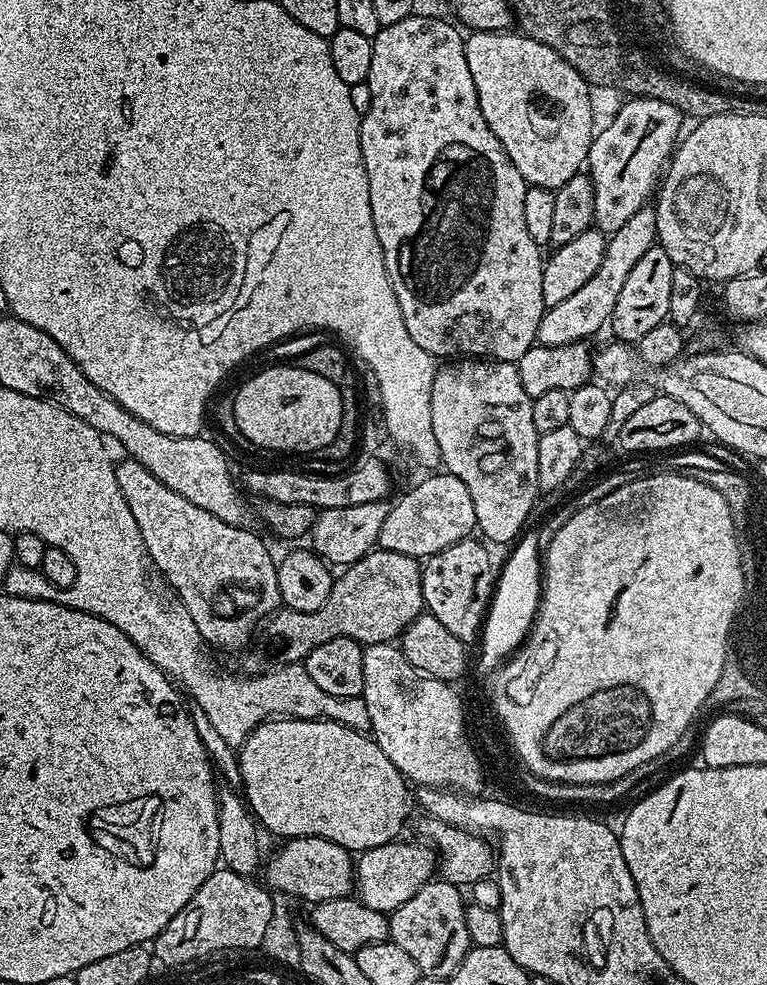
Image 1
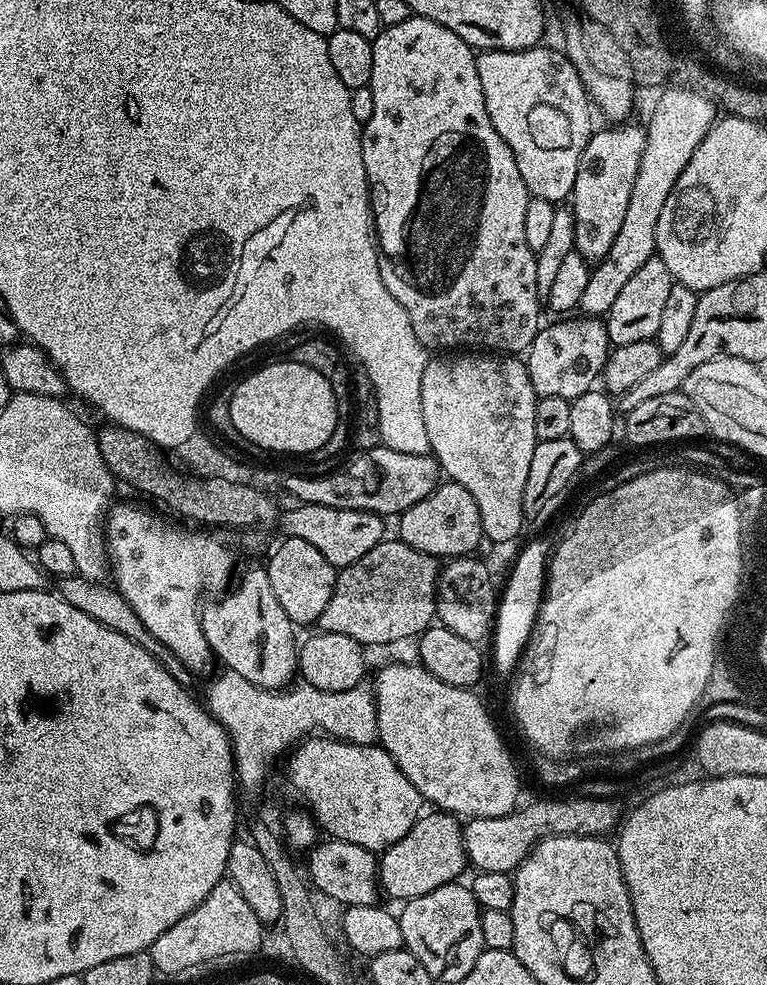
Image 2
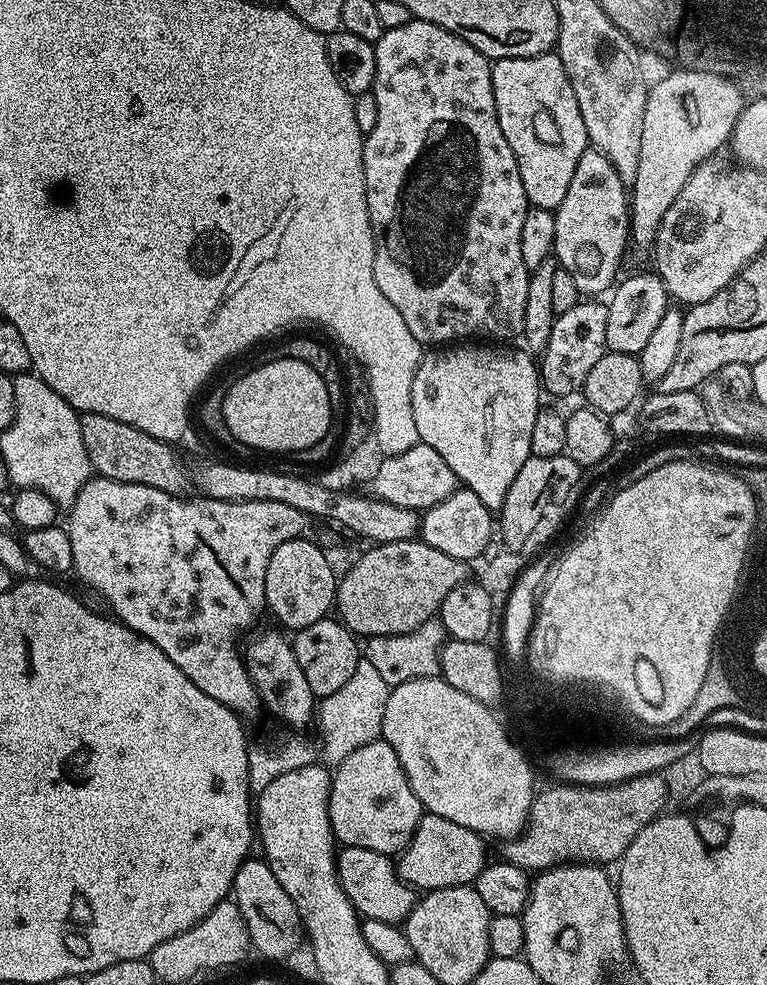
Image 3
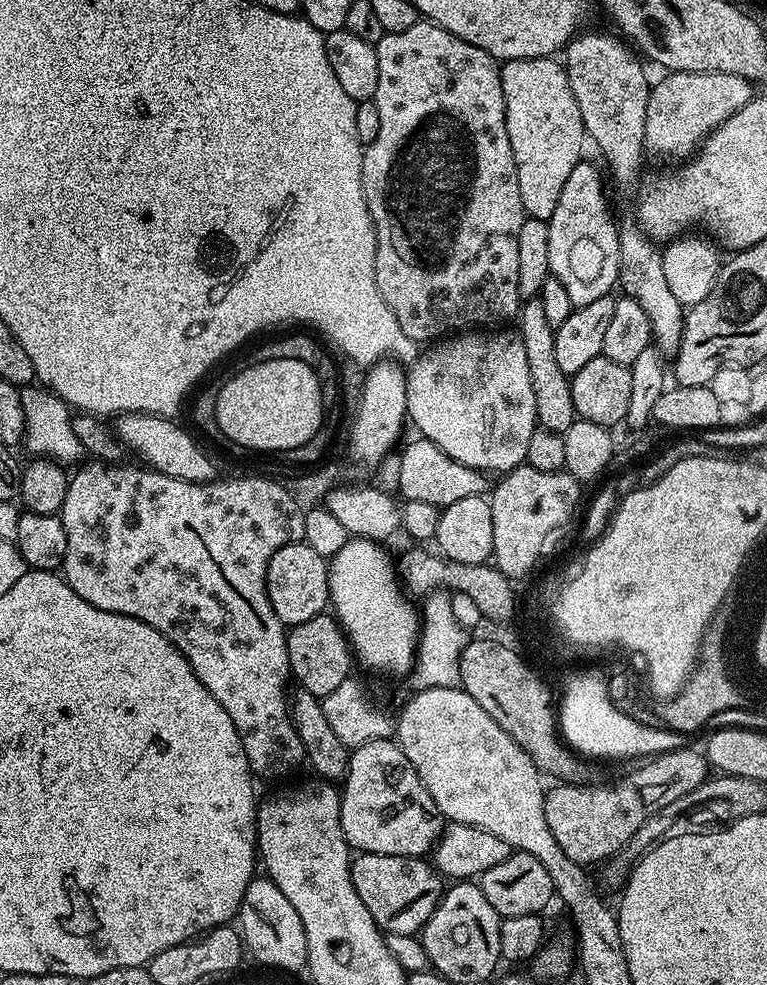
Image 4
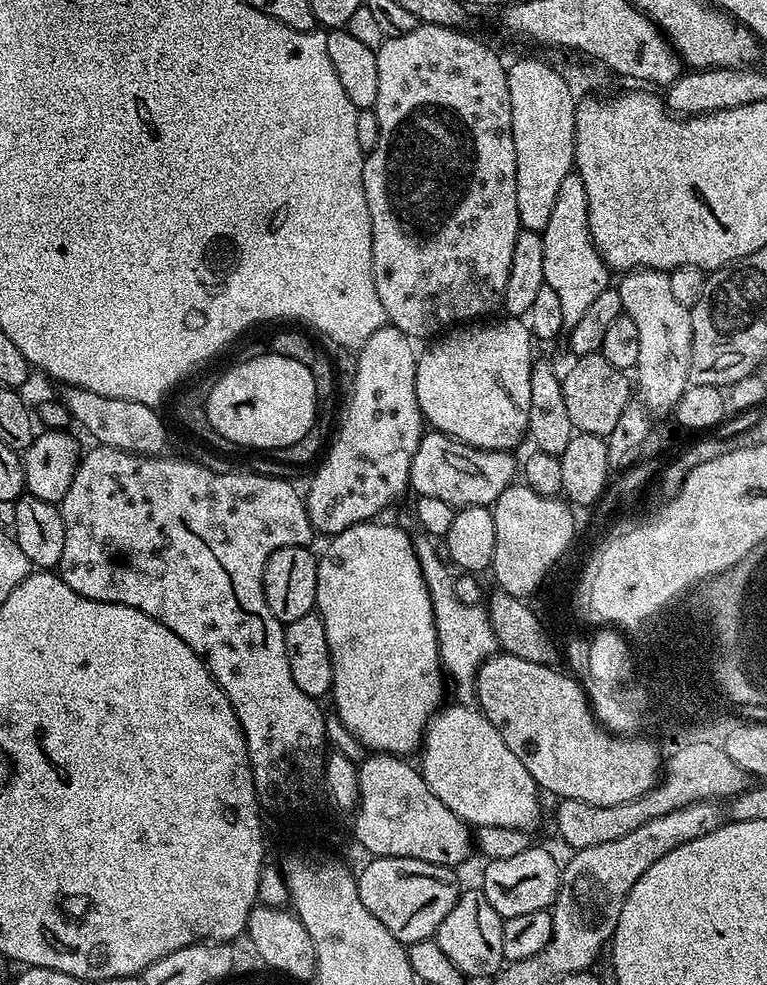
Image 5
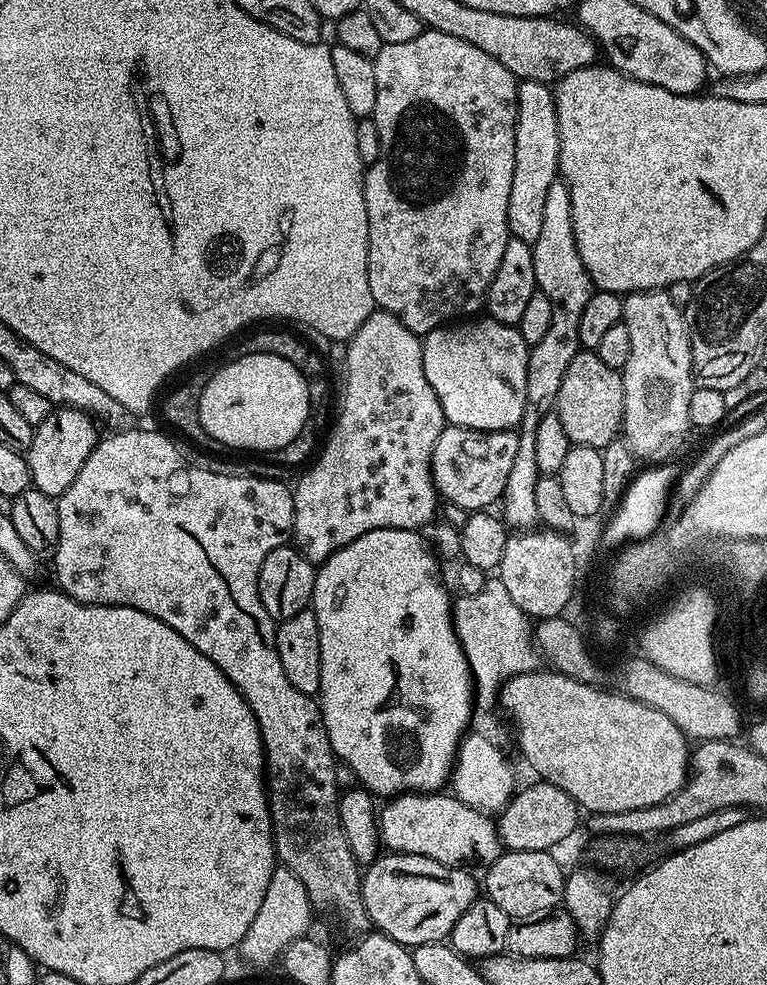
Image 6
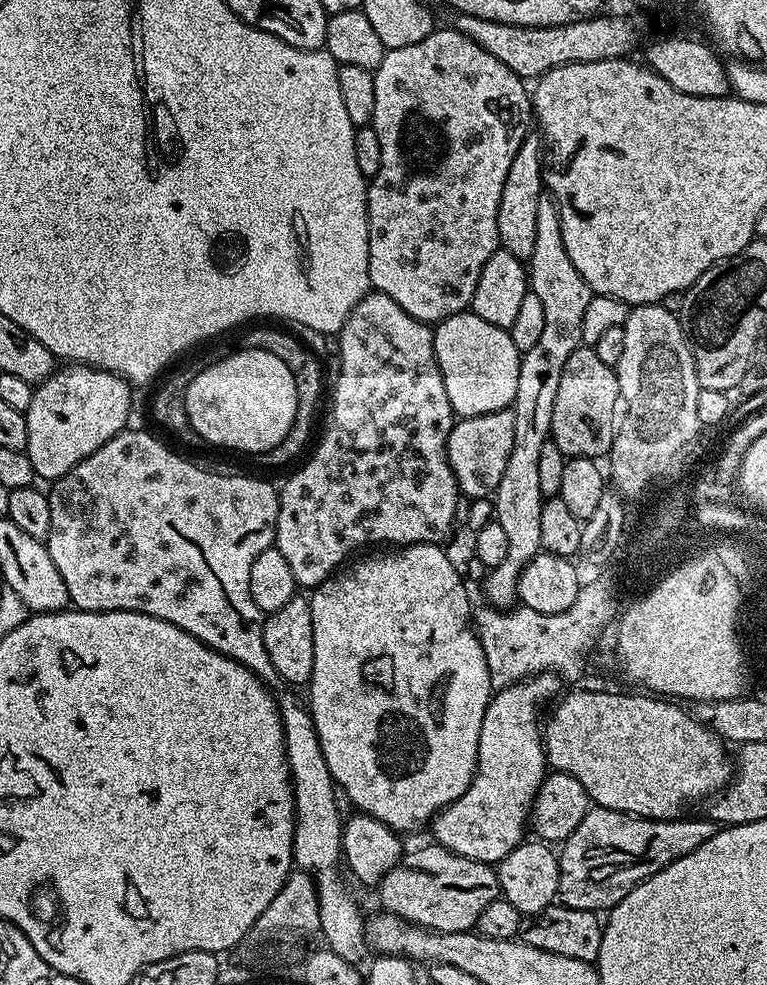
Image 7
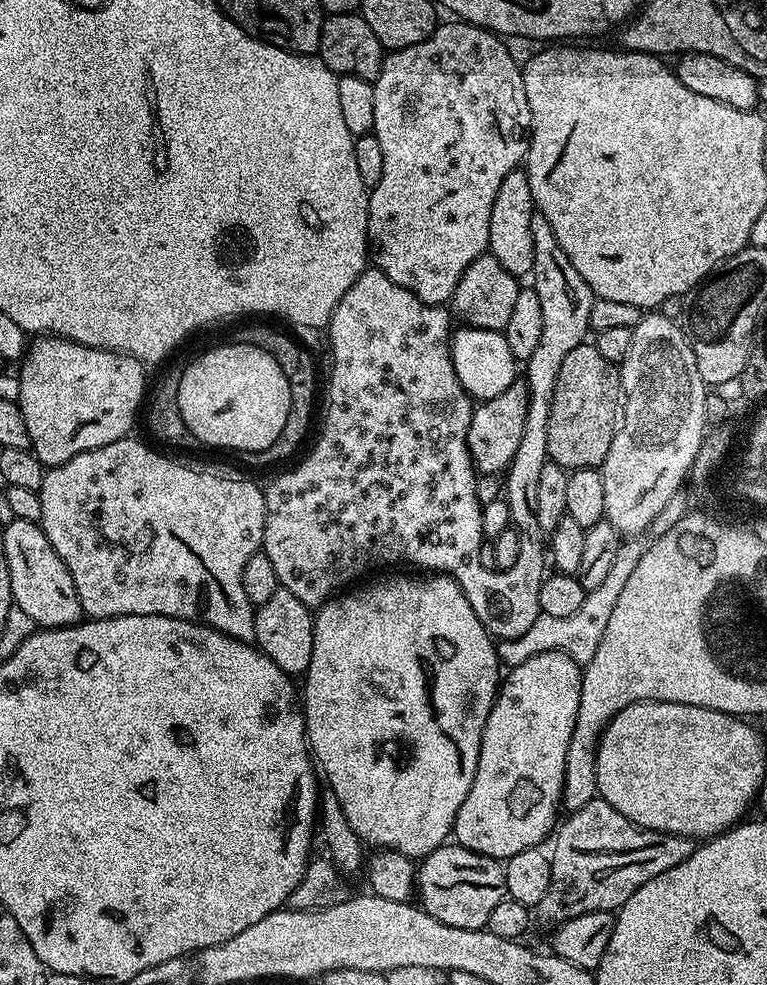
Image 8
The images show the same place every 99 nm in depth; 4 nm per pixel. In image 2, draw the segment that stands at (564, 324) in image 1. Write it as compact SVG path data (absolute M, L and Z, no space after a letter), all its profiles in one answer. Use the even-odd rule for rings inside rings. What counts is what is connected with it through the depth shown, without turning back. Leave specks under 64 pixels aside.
M673 86L665 87L646 123L646 146L642 152L642 162L638 178L634 178L634 190L630 190L630 206L622 217L622 227L618 235L606 250L604 257L590 271L590 282L580 299L579 311L584 316L603 317L614 306L614 298L622 291L622 286L630 282L632 275L656 255L656 235L658 234L658 217L662 215L662 206L678 182L678 174L690 162L690 154L698 150L698 142L706 138L713 124L718 119L718 108L707 96L694 88Z

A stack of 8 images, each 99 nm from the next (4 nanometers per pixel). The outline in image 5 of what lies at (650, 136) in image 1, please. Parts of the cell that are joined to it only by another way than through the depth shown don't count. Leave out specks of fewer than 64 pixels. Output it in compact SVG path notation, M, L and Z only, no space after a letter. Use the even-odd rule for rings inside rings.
M575 170L566 174L562 186L558 186L558 198L554 198L554 210L542 235L544 283L550 286L550 290L557 292L558 302L562 305L562 322L565 329L570 330L582 319L586 309L598 299L598 294L602 294L610 286L610 269L592 241L588 229L586 190L582 186L582 178Z

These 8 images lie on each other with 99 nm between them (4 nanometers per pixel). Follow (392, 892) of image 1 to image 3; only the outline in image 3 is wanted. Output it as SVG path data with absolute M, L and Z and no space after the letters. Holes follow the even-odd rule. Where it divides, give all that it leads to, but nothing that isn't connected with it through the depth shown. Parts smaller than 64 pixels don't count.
M425 814L418 822L414 834L410 838L407 848L398 856L398 871L400 877L407 880L413 888L421 893L442 890L443 888L453 888L454 886L475 885L478 874L489 863L488 848L485 837L479 832L470 830L466 826L458 826L458 822L450 822L441 816Z

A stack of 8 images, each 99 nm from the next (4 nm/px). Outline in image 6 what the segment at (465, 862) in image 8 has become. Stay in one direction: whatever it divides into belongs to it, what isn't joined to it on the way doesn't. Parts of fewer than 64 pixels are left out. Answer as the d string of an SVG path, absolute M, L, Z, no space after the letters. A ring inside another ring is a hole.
M405 852L381 854L363 869L360 889L362 902L366 906L366 914L373 925L376 924L383 935L389 936L394 942L407 946L409 949L422 946L426 942L447 941L451 937L454 926L466 910L478 898L478 880L471 876L464 866L451 868L442 862L434 862L434 858L415 856Z

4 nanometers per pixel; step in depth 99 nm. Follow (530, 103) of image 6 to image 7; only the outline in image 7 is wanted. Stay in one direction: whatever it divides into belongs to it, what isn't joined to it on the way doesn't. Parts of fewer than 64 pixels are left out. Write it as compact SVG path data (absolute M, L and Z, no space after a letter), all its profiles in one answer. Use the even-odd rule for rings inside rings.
M529 134L522 142L522 146L518 146L518 154L514 154L514 162L510 162L510 170L506 170L506 186L502 190L502 202L498 202L496 215L500 247L514 254L514 258L527 262L534 254L538 202L545 192L542 140L539 135Z

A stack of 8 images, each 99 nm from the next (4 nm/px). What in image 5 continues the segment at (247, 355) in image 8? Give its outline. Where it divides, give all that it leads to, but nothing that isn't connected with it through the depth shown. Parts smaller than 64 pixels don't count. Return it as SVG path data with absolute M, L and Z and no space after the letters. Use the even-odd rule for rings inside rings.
M265 351L265 356L252 356L233 368L228 368L213 383L207 402L207 414L211 427L222 434L236 448L270 448L270 450L289 447L297 443L313 424L317 423L318 405L314 374L302 362Z

